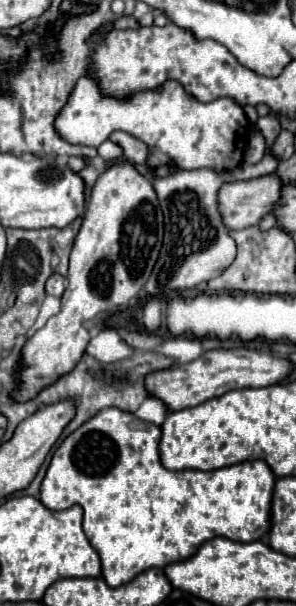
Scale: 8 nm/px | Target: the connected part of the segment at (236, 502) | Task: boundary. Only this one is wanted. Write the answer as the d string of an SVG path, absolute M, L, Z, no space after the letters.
M104 408L78 430L74 430L52 454L50 466L42 480L40 500L50 510L66 510L74 504L84 508L84 532L102 560L102 576L108 586L116 588L134 580L148 568L164 568L196 554L196 550L216 538L226 536L236 542L264 538L270 524L272 492L276 476L264 460L246 460L220 470L166 470L158 454L160 426L136 418L120 408Z

